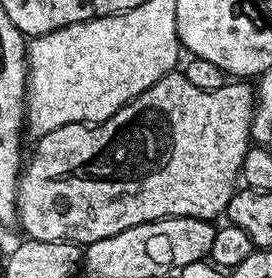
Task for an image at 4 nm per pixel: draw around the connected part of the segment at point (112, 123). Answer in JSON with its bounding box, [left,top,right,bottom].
[16,71,256,246]

